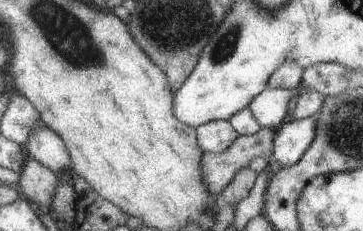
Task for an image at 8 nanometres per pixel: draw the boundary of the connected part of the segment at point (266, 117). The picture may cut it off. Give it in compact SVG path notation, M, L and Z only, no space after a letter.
M267 86L248 107L261 127L277 130L285 120L289 119L288 102L297 92L297 90L273 89Z

